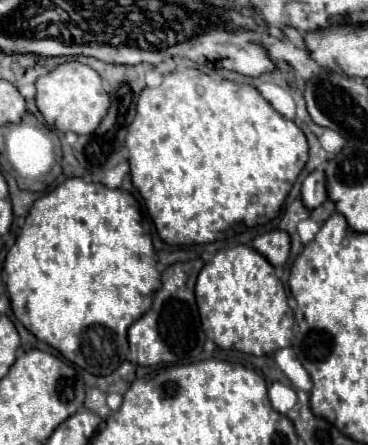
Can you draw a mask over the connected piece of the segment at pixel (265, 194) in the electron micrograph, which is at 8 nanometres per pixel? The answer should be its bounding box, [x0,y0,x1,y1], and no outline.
[127,68,307,246]

